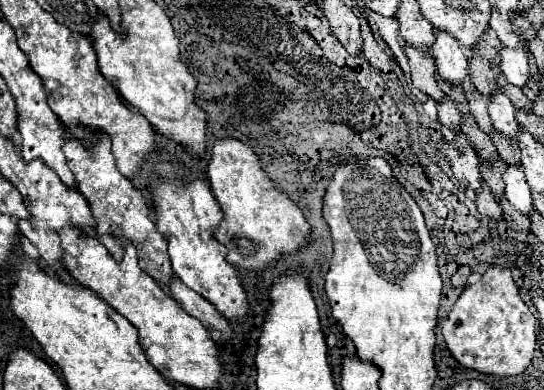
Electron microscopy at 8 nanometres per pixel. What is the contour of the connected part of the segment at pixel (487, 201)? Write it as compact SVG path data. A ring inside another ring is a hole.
M483 183L483 191L477 191L477 209L483 217L491 217L497 221L503 219L503 211L501 211L499 203L495 201L495 197L491 195L491 191L485 183Z

